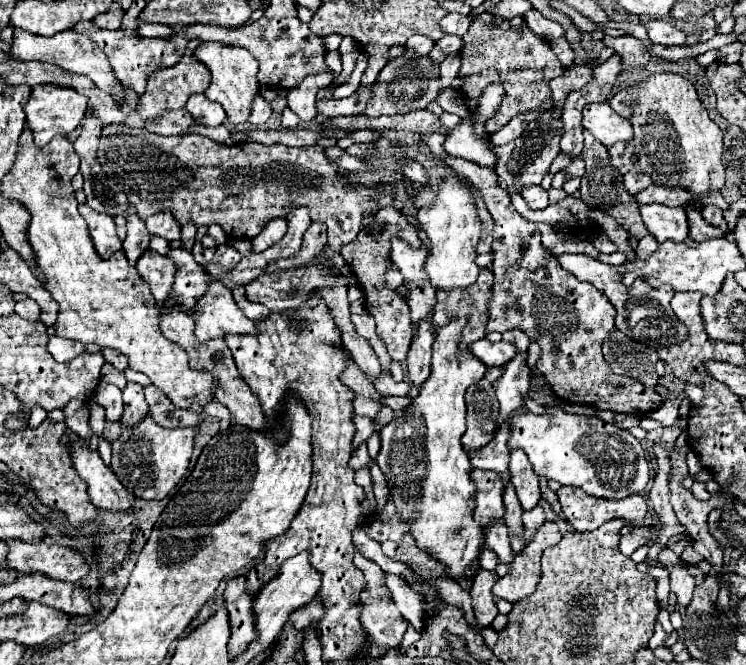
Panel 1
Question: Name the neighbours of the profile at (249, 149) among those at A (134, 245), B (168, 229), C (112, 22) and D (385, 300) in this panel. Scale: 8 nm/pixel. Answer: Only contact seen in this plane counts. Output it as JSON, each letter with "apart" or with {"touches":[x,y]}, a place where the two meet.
{"A":{"touches":[135,212]},"B":{"touches":[163,210]},"C":"apart","D":{"touches":[351,240]}}

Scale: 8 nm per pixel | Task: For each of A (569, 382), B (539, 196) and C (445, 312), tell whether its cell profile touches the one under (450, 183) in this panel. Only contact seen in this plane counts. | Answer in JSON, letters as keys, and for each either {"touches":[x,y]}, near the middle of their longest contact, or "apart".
{"A":{"touches":[463,177]},"B":"apart","C":{"touches":[462,286]}}

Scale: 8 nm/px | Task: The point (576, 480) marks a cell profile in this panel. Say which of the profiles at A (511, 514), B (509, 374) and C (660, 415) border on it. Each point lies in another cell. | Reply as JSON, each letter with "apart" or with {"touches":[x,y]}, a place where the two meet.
{"A":"apart","B":{"touches":[514,414]},"C":"apart"}

